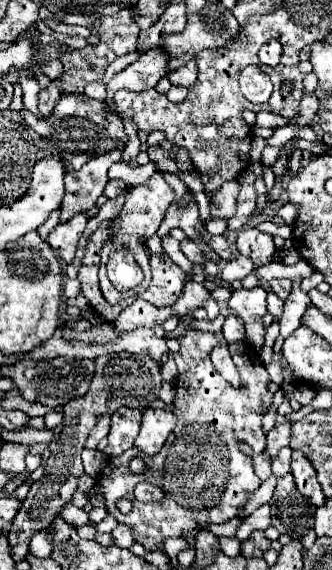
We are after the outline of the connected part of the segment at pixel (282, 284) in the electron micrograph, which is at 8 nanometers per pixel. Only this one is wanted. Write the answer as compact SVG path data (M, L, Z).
M272 279L270 280L270 288L274 290L274 294L280 298L280 300L286 300L288 294L290 294L290 280L288 279Z

